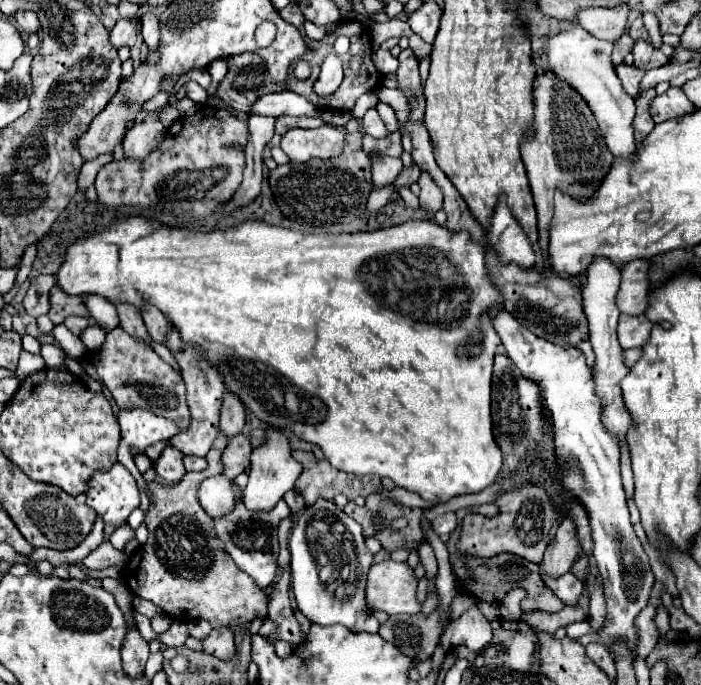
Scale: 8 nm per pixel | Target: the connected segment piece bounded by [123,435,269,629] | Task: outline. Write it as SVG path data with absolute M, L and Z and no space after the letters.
M217 437L207 461L209 467L205 471L199 473L185 473L185 477L179 483L173 485L159 485L159 483L149 483L149 491L155 497L155 505L151 505L145 523L149 527L149 539L147 543L139 549L139 557L143 559L135 559L135 565L125 567L125 575L123 581L129 585L129 589L133 591L133 595L143 597L151 603L155 603L157 607L161 607L169 617L173 617L173 621L181 621L181 623L189 623L195 619L205 619L211 623L213 629L217 627L229 627L231 623L235 627L241 625L249 625L255 619L267 619L267 603L269 603L269 595L245 573L241 571L235 561L229 557L229 553L225 551L225 543L215 535L213 529L213 521L207 517L205 521L205 511L199 505L197 499L197 489L201 485L203 479L211 477L211 475L219 475L223 471L223 463L221 463L221 453L227 447L227 437Z

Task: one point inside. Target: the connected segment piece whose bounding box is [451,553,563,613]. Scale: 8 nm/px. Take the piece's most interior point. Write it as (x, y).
(491, 579)

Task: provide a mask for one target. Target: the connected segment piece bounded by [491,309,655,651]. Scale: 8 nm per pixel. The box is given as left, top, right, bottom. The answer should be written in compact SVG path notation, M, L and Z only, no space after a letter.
M493 309L491 315L495 315L493 325L503 341L503 347L507 349L507 357L519 367L525 379L531 379L543 389L545 405L551 413L555 431L555 453L563 469L563 489L585 507L589 517L593 559L601 571L607 599L607 619L601 633L584 635L577 641L583 646L597 642L609 647L617 643L617 639L625 639L633 651L637 645L637 629L633 621L647 605L655 577L629 521L629 509L619 473L619 445L617 439L607 433L601 421L601 401L597 397L593 373L589 373L581 349L561 347L533 335L503 309Z

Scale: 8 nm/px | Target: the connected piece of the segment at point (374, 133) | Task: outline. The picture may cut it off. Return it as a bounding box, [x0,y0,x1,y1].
[363,107,387,139]

